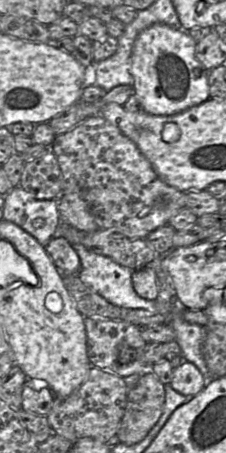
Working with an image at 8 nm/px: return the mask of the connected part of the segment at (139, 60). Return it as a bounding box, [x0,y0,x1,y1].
[131,23,210,115]

